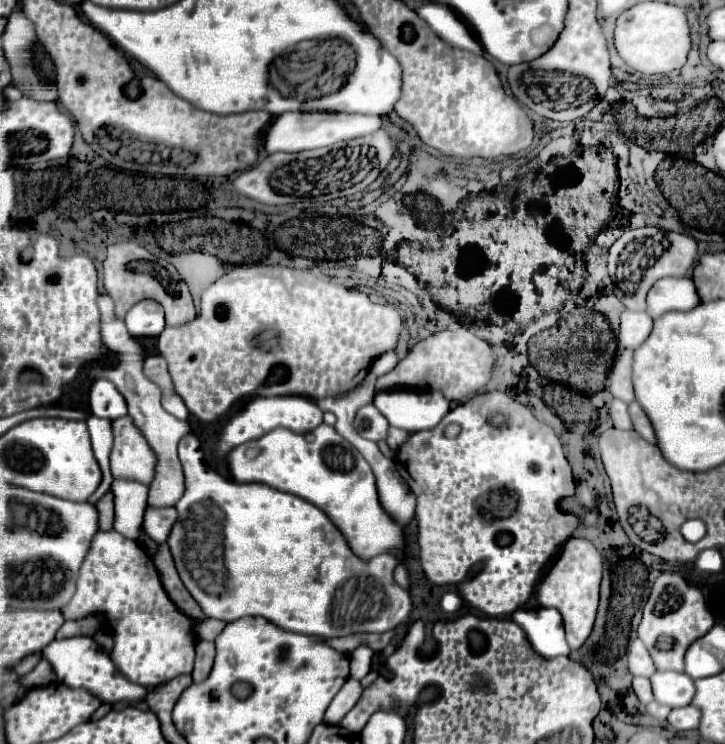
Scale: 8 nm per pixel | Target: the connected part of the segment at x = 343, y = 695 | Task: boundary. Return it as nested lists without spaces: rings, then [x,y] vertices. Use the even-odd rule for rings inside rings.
[[[347,679],[345,685],[341,687],[341,691],[333,697],[331,705],[327,707],[327,711],[325,711],[325,723],[337,725],[345,717],[345,713],[349,713],[349,709],[357,703],[361,691],[363,691],[363,687],[361,687],[359,681]]]

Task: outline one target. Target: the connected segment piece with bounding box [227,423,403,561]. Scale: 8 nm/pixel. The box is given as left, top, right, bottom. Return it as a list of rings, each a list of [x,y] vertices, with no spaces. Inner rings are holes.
[[[323,423],[305,435],[273,429],[261,439],[235,447],[227,455],[227,465],[237,483],[265,483],[319,507],[343,533],[351,551],[363,561],[403,545],[401,527],[381,509],[369,463],[331,425]]]

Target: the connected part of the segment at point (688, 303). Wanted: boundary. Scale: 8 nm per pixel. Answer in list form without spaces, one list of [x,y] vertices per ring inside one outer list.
[[[691,277],[659,279],[647,293],[647,315],[653,319],[667,311],[687,311],[699,305]]]

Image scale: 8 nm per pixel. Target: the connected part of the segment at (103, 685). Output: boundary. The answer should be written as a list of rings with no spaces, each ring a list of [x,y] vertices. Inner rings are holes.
[[[69,637],[69,639],[55,639],[51,641],[41,655],[51,663],[51,667],[57,673],[57,681],[71,687],[71,689],[87,689],[95,697],[99,697],[103,703],[137,703],[143,701],[147,695],[147,689],[141,685],[135,685],[127,681],[121,673],[117,673],[115,665],[111,663],[109,655],[101,651],[101,647],[91,637]]]

